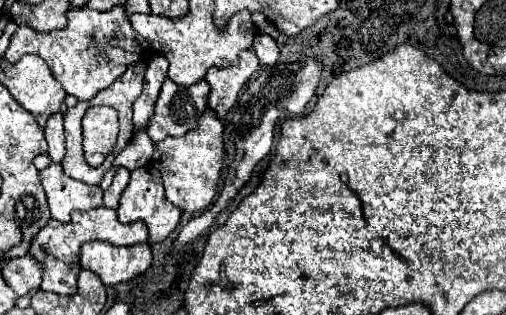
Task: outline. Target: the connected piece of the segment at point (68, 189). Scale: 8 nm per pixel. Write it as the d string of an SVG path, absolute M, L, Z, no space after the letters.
M52 163L42 169L40 183L46 191L52 217L60 223L70 221L70 213L74 209L90 211L102 205L102 189L64 175L60 163Z

